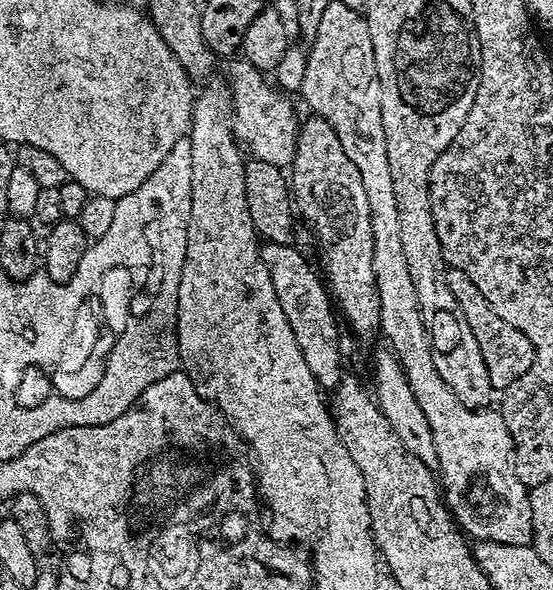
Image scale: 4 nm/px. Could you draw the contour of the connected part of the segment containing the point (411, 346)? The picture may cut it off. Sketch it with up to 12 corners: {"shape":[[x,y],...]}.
{"shape":[[362,16],[310,42],[301,96],[361,171],[379,329],[429,419],[455,524],[532,544],[502,412],[433,367],[401,247]]}

